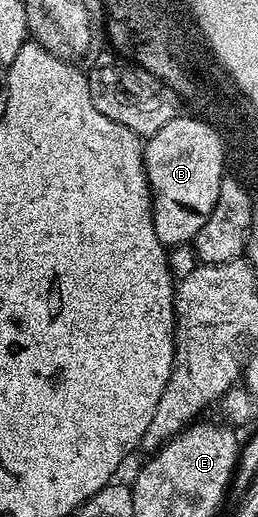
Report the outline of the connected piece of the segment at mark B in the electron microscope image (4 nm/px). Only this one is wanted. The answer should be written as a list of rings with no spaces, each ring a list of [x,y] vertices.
[[[187,114],[178,115],[166,122],[166,126],[158,130],[158,134],[147,137],[144,144],[144,169],[148,175],[148,184],[152,188],[154,230],[165,246],[187,245],[195,241],[202,226],[206,226],[222,190],[226,175],[226,140],[207,119],[199,119],[195,120]]]

